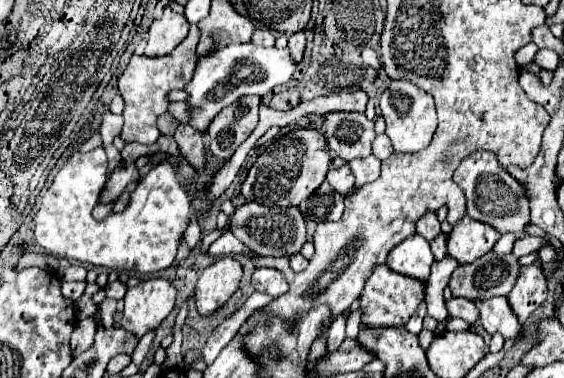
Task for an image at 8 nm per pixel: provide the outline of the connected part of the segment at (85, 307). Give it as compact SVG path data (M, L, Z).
M86 284L84 294L74 302L76 304L76 312L78 318L96 318L96 324L100 324L100 314L98 314L98 304L92 300L92 296L100 290L100 286L94 284Z

